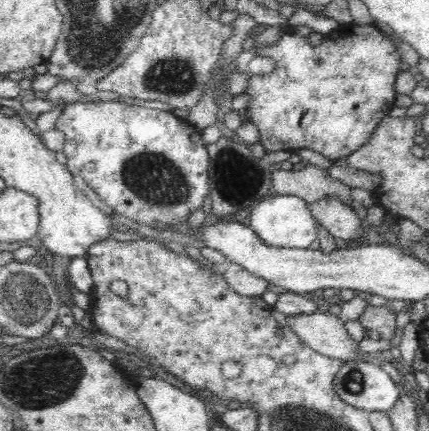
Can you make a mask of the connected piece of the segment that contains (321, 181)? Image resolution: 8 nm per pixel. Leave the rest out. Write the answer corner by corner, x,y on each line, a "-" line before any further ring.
306,164
305,168
299,170
298,172
292,170
277,170
272,172
271,176
272,190
274,194
277,195
295,195
303,200
306,200
309,205
316,203
323,197
339,197
343,203
347,205
351,204
351,187
343,185
339,181
332,179
325,171
324,168
319,168
318,166
311,166

